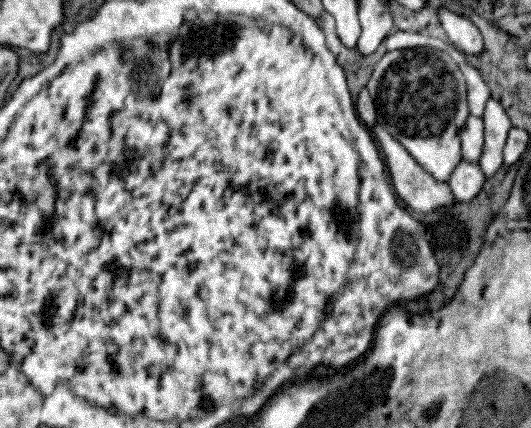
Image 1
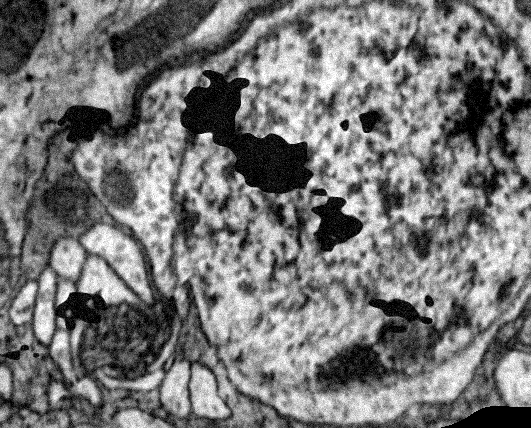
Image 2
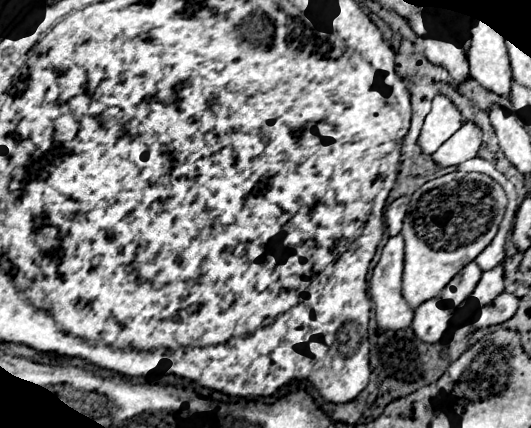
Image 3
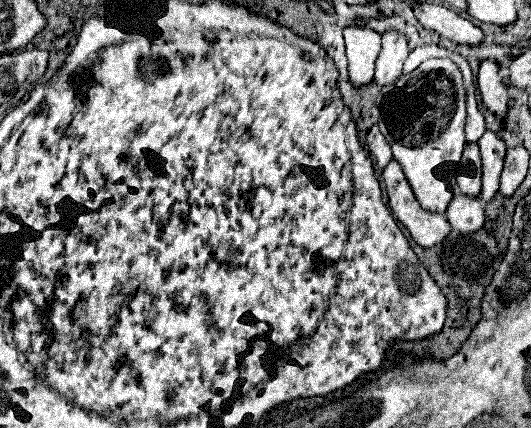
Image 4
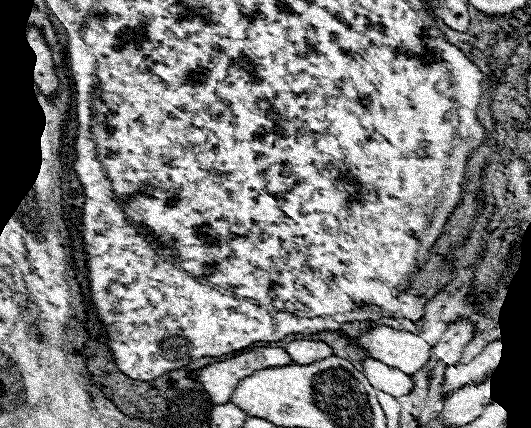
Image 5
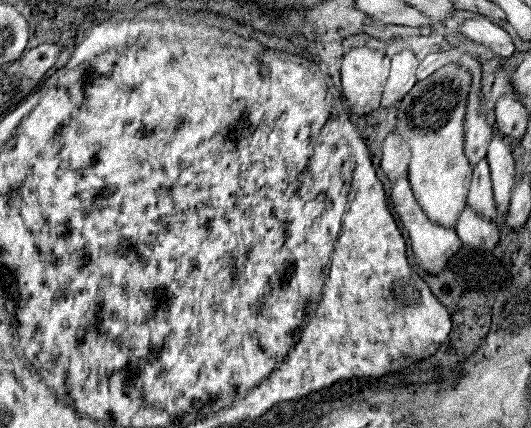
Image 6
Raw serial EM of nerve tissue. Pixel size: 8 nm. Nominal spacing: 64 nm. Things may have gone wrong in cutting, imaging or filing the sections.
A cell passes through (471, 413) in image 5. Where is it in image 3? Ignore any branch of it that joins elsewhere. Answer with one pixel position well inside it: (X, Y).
(489, 63)

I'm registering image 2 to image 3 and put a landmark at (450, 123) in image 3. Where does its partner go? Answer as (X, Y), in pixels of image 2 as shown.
(192, 393)

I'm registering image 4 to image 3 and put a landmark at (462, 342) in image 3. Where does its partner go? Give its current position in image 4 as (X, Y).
(500, 207)

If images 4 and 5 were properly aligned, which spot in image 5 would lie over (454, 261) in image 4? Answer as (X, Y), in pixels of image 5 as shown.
(189, 397)

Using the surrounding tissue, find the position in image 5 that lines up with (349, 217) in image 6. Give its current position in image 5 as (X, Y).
(250, 307)

